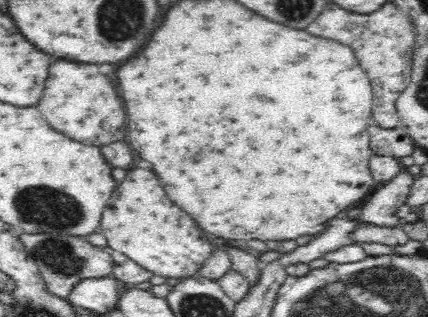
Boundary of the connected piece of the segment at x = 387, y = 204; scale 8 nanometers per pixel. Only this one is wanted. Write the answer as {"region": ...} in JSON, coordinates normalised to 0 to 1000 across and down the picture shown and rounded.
{"region":[[[939,536],[918,568],[886,584],[871,603],[862,637],[841,662],[836,691],[853,710],[883,719],[935,713],[925,675],[939,644],[951,644],[963,580],[963,555]]]}

